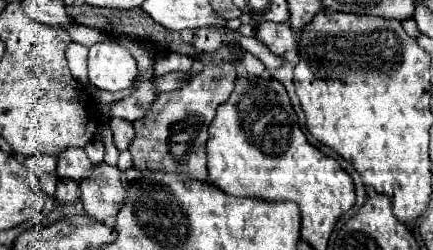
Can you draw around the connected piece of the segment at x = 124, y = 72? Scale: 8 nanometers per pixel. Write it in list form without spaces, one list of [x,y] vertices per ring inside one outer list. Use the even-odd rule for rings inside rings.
[[[103,40],[89,48],[89,82],[107,92],[119,92],[133,86],[137,62],[131,52],[115,40]]]

